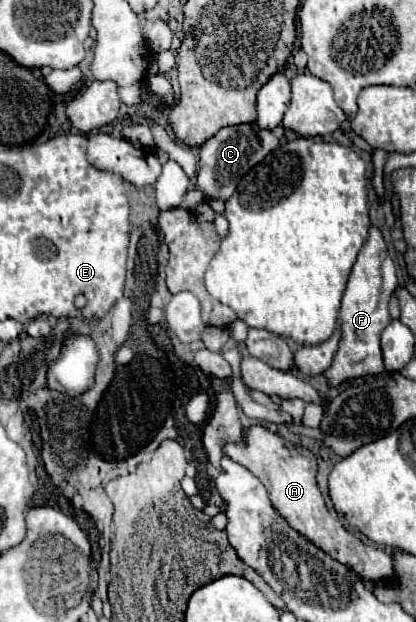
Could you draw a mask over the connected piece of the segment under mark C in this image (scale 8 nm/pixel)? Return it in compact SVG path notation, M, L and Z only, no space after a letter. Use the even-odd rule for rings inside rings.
M256 123L234 125L220 129L200 147L200 167L196 175L196 187L204 191L206 197L224 199L234 193L240 177L246 175L254 165L258 165L268 153L278 147L278 137L270 129L262 129Z

